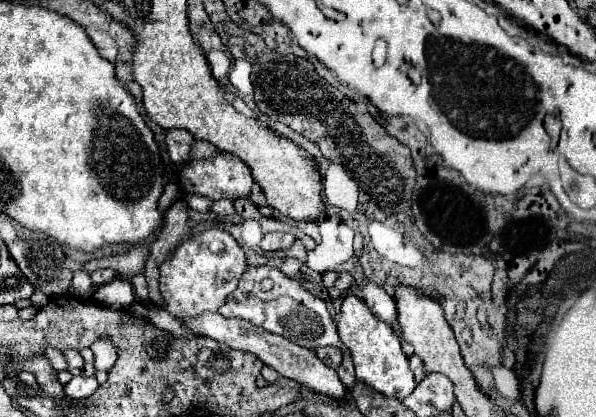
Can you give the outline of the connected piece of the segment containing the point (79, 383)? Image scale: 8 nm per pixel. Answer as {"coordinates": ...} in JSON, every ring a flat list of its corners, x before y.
{"coordinates":[[73,376,67,384,65,384,65,396,69,396,71,400,83,400,89,398,95,390,97,390,97,380,95,376]]}

